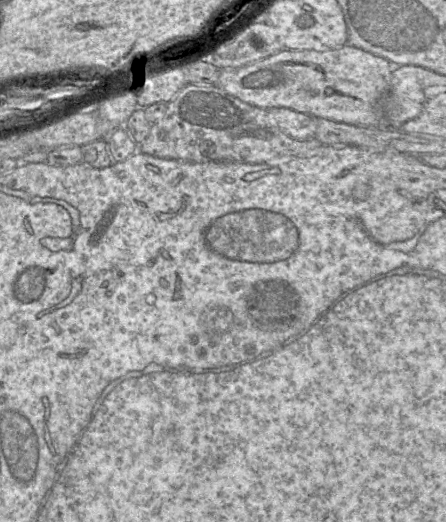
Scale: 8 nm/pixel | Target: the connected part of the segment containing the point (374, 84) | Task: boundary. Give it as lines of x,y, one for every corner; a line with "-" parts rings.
351,44
327,51
284,49
257,62
219,72
218,86
241,101
265,110
289,108
341,123
382,127
378,102
387,92
394,65

